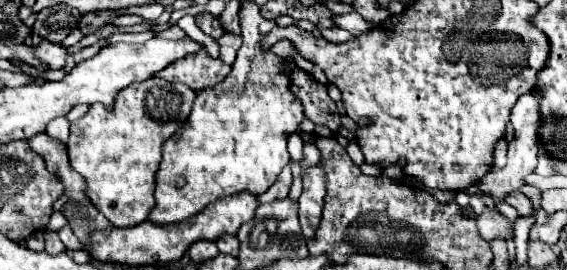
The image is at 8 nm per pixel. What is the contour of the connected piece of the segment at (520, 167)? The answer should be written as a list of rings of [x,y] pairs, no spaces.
[[[526,93],[522,95],[514,109],[512,109],[512,117],[510,117],[512,125],[514,125],[514,133],[516,137],[510,141],[508,145],[508,163],[506,167],[498,169],[492,167],[490,173],[486,173],[486,177],[482,177],[482,181],[478,183],[480,191],[484,191],[486,195],[490,195],[494,201],[504,201],[512,191],[520,189],[524,185],[524,177],[530,175],[536,167],[536,159],[538,159],[538,139],[536,139],[536,127],[538,127],[538,97],[534,97],[534,93]]]

